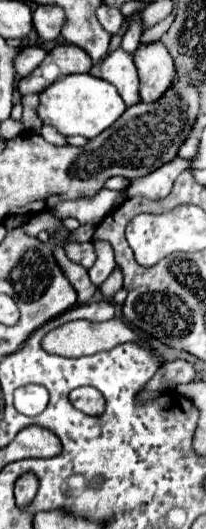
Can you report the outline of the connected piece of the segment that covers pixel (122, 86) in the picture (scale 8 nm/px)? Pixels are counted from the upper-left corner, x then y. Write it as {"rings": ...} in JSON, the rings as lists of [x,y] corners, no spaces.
{"rings":[[[116,49],[114,53],[110,53],[104,59],[104,63],[100,63],[98,67],[92,67],[90,73],[98,79],[112,83],[122,95],[126,107],[132,107],[142,101],[138,93],[138,73],[136,73],[132,55],[126,53],[124,49]]]}

